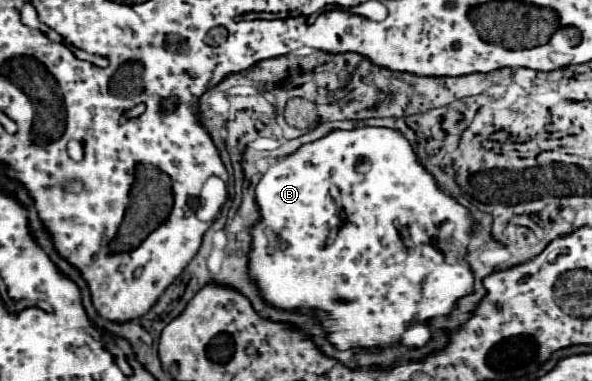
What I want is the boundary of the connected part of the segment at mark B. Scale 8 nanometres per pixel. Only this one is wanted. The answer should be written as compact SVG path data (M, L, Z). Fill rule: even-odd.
M363 126L363 128L353 128L353 130L331 130L327 136L303 144L297 152L277 158L271 162L269 170L261 176L261 180L255 186L255 204L259 208L259 220L249 228L251 234L251 250L249 250L249 264L247 264L247 274L249 278L257 284L259 294L267 300L269 306L281 308L281 310L295 310L295 312L305 312L311 314L315 320L319 320L321 328L327 332L327 340L337 348L337 350L349 350L349 348L389 348L395 344L401 344L401 334L415 322L415 324L427 324L429 318L433 316L447 316L455 310L457 300L473 294L473 270L469 262L465 260L469 242L473 240L473 226L475 218L465 208L459 204L453 196L449 196L435 180L435 176L417 160L417 154L413 152L409 140L393 128L383 128L383 126ZM329 184L337 184L341 190L341 198L347 198L347 208L343 210L347 218L347 226L339 228L339 216L335 212L335 202L329 194Z

